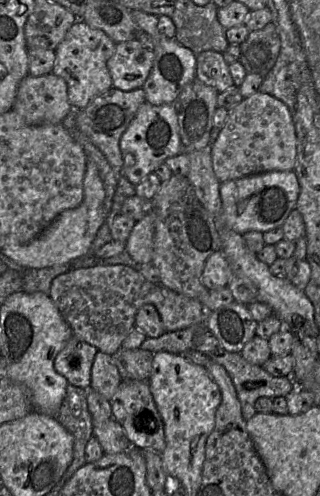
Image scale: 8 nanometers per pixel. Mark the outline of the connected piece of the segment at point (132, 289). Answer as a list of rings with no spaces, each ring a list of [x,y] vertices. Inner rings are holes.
[[[126,265],[79,268],[60,274],[52,280],[49,296],[71,327],[73,335],[109,355],[114,355],[122,346],[122,342],[135,327],[138,309],[144,304],[152,304],[156,307],[166,332],[184,329],[205,322],[206,319],[206,308],[200,301],[177,293],[162,284],[152,283],[146,280],[136,268]]]

